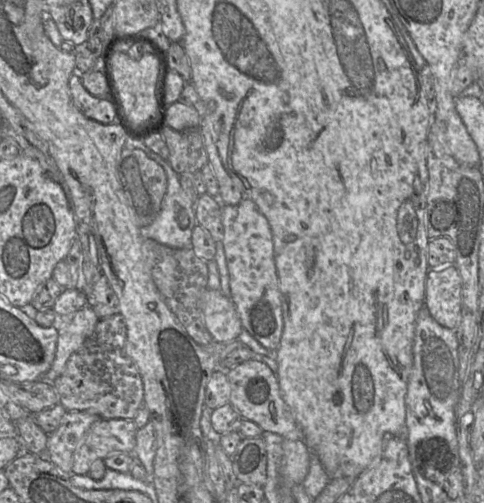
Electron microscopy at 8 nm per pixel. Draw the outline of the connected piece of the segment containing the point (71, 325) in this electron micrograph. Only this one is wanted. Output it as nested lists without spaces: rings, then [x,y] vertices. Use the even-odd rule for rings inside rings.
[[[90,305],[75,312],[70,317],[57,314],[53,326],[58,329],[55,358],[51,368],[40,380],[53,382],[63,372],[70,356],[76,352],[93,333],[100,318]]]

